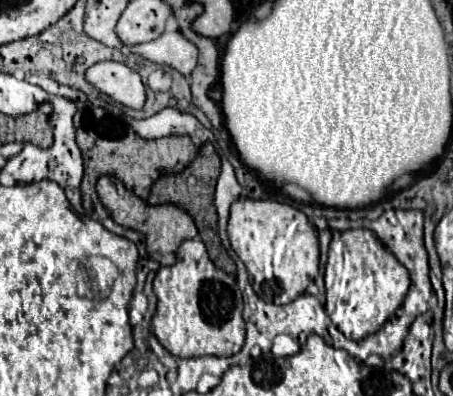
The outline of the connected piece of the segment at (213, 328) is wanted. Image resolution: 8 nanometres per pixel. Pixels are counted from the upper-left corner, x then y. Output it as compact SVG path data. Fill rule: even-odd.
M188 239L178 249L178 261L174 265L158 269L154 279L154 293L158 297L158 309L151 322L151 332L158 341L176 357L202 357L202 355L218 355L230 357L236 355L246 339L246 327L242 319L242 295L236 285L236 279L216 269L210 261L206 247L200 239Z

